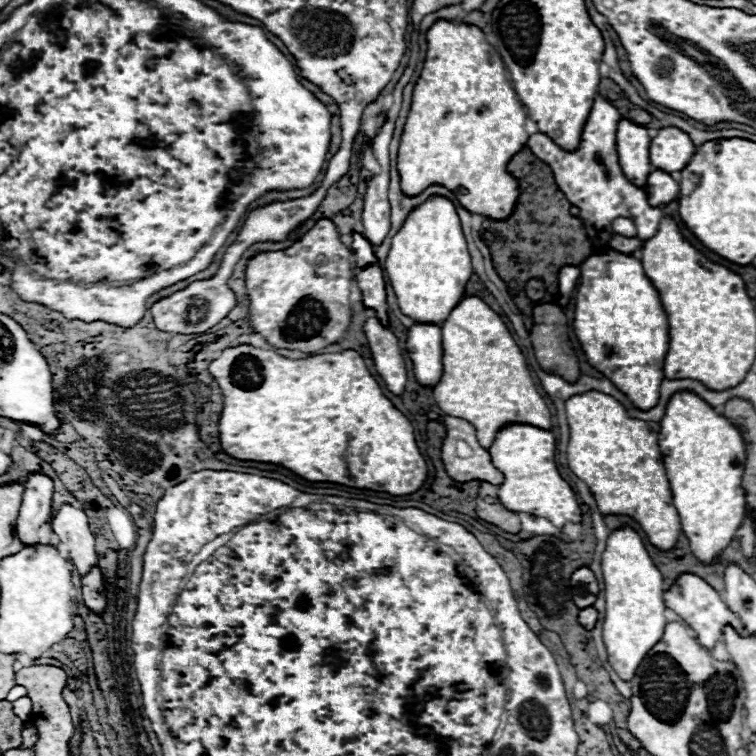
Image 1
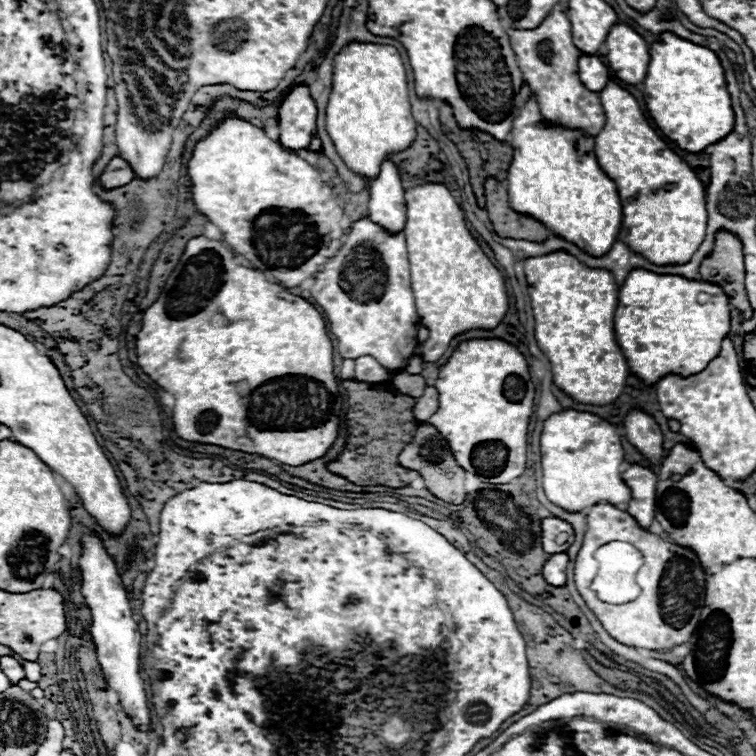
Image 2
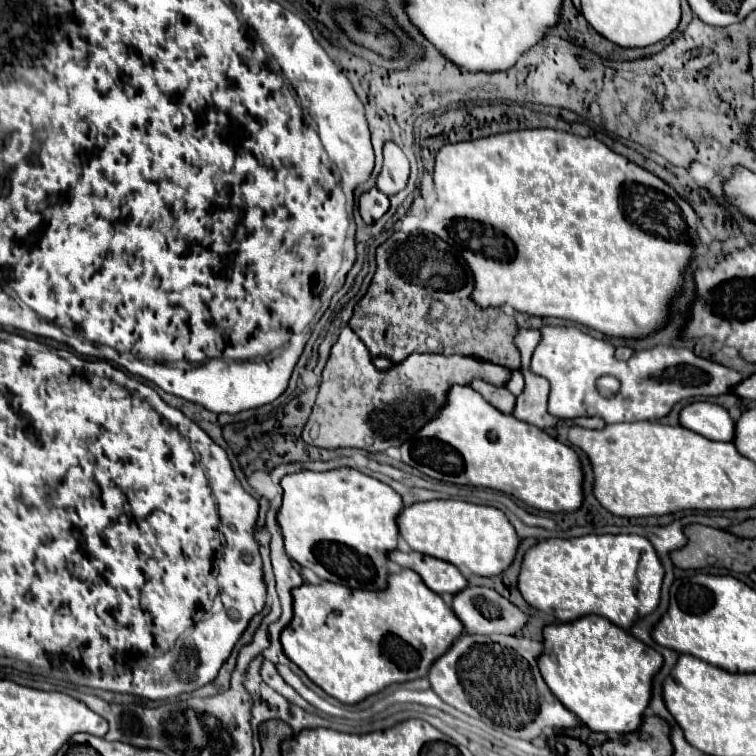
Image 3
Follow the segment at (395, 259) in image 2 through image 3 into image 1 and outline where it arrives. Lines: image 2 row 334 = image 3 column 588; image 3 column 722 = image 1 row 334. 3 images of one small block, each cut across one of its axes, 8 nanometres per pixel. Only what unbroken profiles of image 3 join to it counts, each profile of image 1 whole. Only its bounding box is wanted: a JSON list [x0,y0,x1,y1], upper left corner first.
[364,318,408,396]

